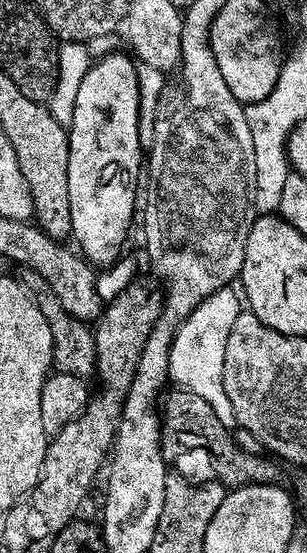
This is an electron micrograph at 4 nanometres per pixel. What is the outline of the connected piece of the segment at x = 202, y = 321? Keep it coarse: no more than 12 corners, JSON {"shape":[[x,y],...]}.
{"shape":[[238,290],[215,291],[173,338],[172,380],[233,421],[223,351],[243,311]]}

